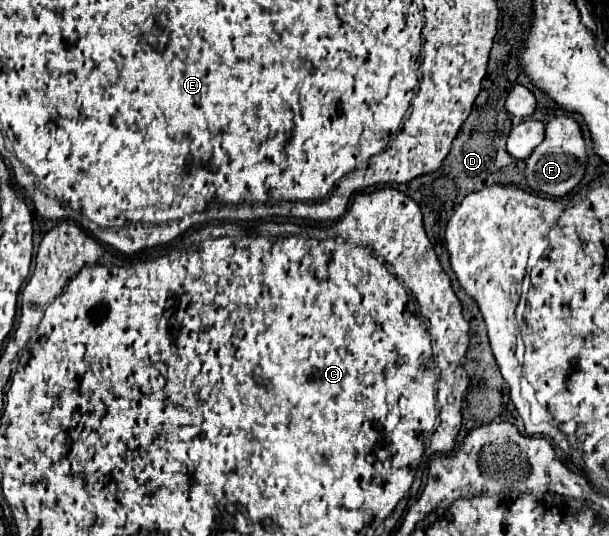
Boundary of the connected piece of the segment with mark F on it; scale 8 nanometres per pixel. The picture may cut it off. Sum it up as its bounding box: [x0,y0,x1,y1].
[526,116,588,196]

